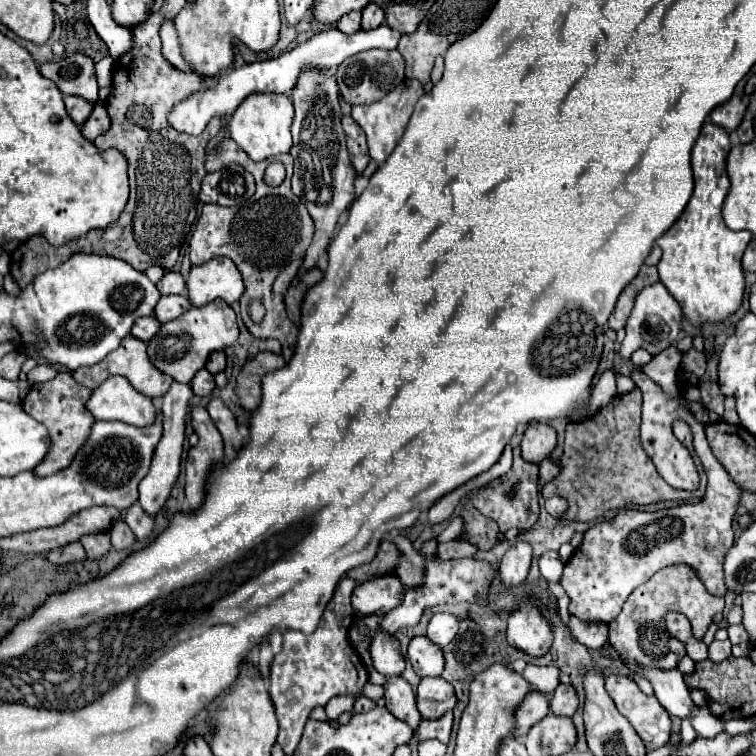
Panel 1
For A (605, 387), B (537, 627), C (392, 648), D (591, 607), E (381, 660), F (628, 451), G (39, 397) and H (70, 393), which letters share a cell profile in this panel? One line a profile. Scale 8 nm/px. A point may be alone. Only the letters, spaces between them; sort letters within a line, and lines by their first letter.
A
B
C E
D
F
G H

